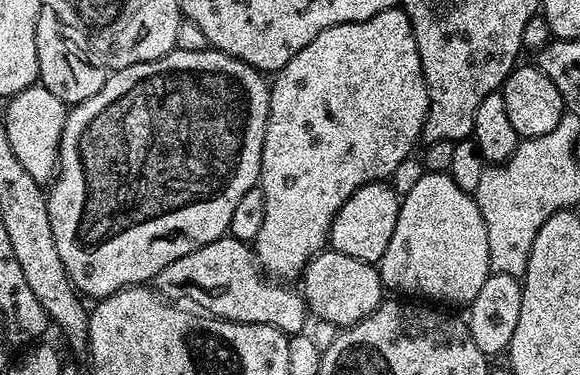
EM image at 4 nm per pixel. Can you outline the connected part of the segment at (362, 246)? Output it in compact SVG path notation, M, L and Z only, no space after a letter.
M374 181L371 185L363 185L353 191L353 195L349 195L349 199L333 219L330 248L353 259L372 263L380 261L385 255L385 247L389 247L389 239L393 239L393 227L397 227L400 200L400 194L390 184L381 181Z

